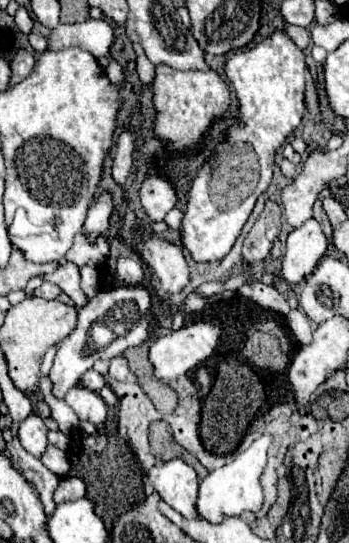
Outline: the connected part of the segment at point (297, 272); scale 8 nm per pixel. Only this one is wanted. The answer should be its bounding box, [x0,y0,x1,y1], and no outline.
[261,219,327,285]

